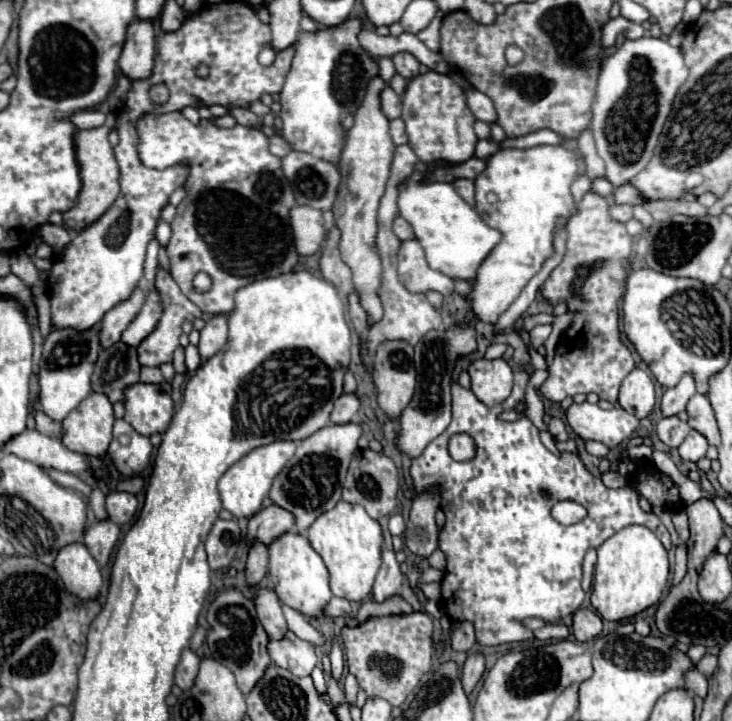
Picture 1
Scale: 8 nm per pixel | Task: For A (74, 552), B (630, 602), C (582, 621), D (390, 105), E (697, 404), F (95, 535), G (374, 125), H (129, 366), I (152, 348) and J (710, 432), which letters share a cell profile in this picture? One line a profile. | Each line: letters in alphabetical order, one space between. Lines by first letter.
A
B
C
D
E J
F
G
H
I

